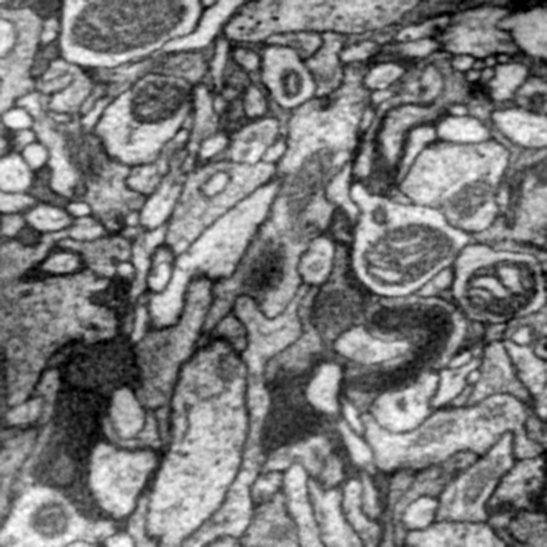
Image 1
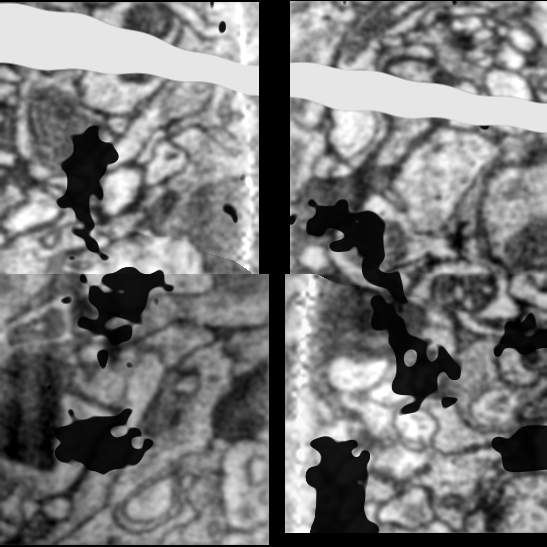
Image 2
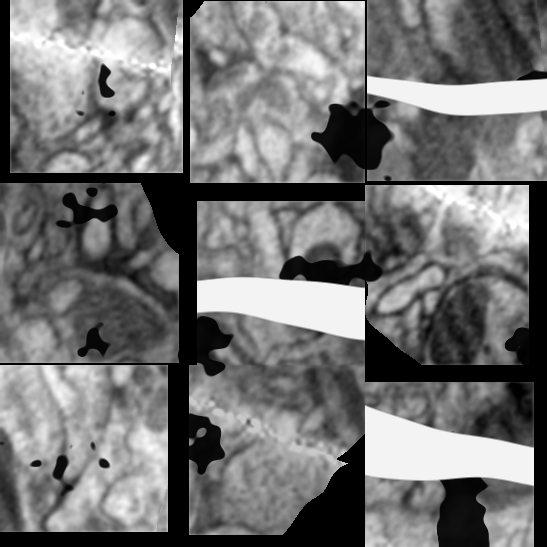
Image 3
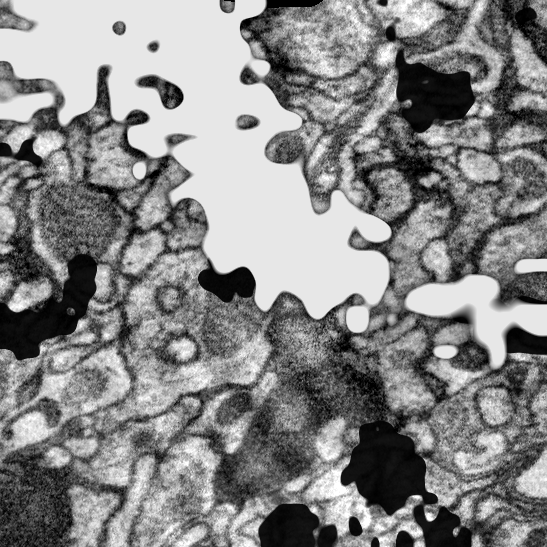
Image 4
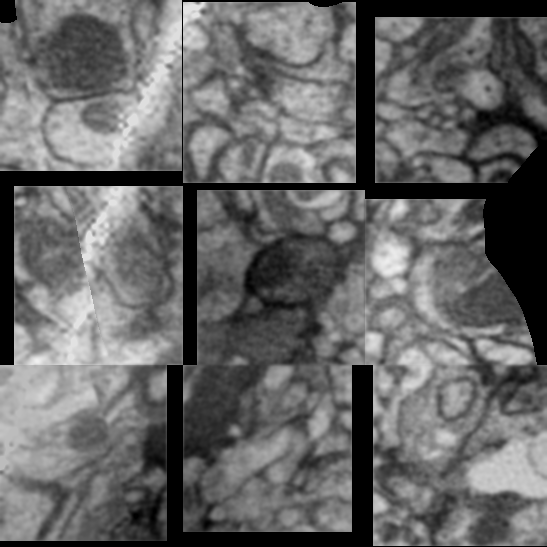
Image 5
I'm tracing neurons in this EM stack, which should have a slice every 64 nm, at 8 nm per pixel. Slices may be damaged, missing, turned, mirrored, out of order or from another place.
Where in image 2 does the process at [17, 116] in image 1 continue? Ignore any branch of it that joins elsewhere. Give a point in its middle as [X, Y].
[1, 73]

